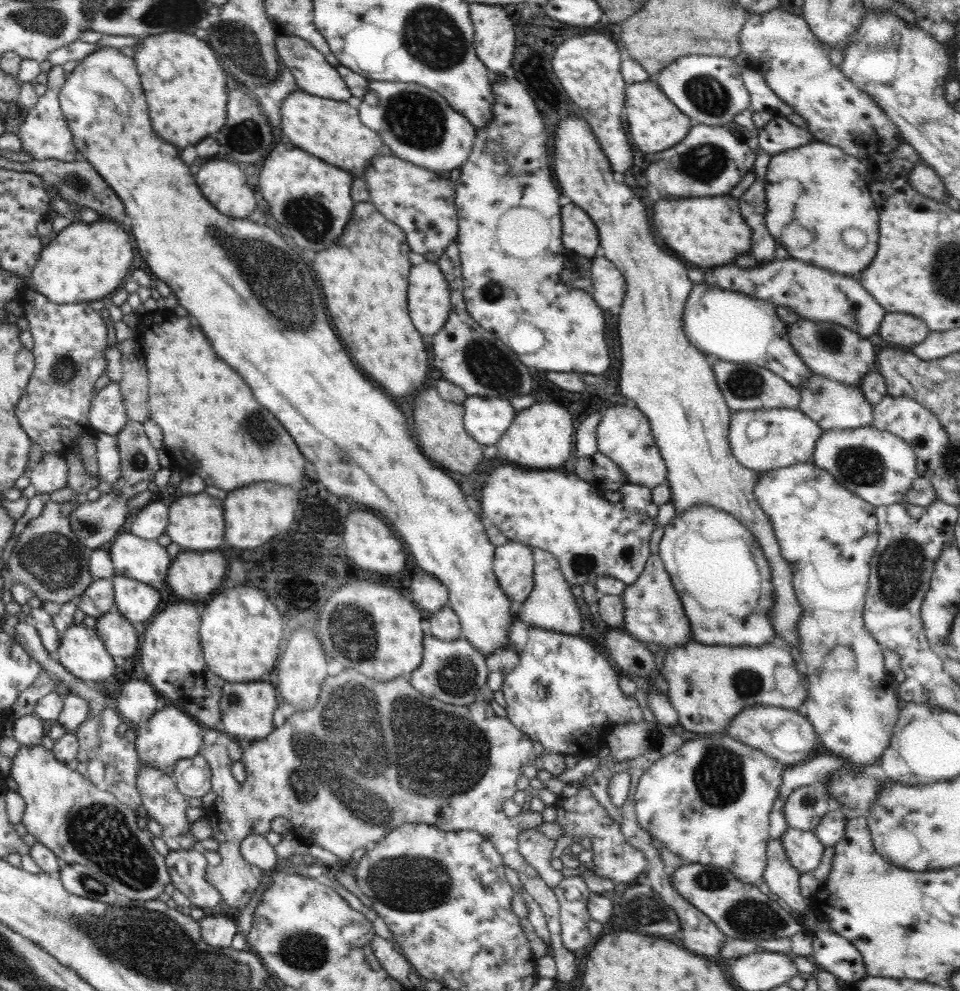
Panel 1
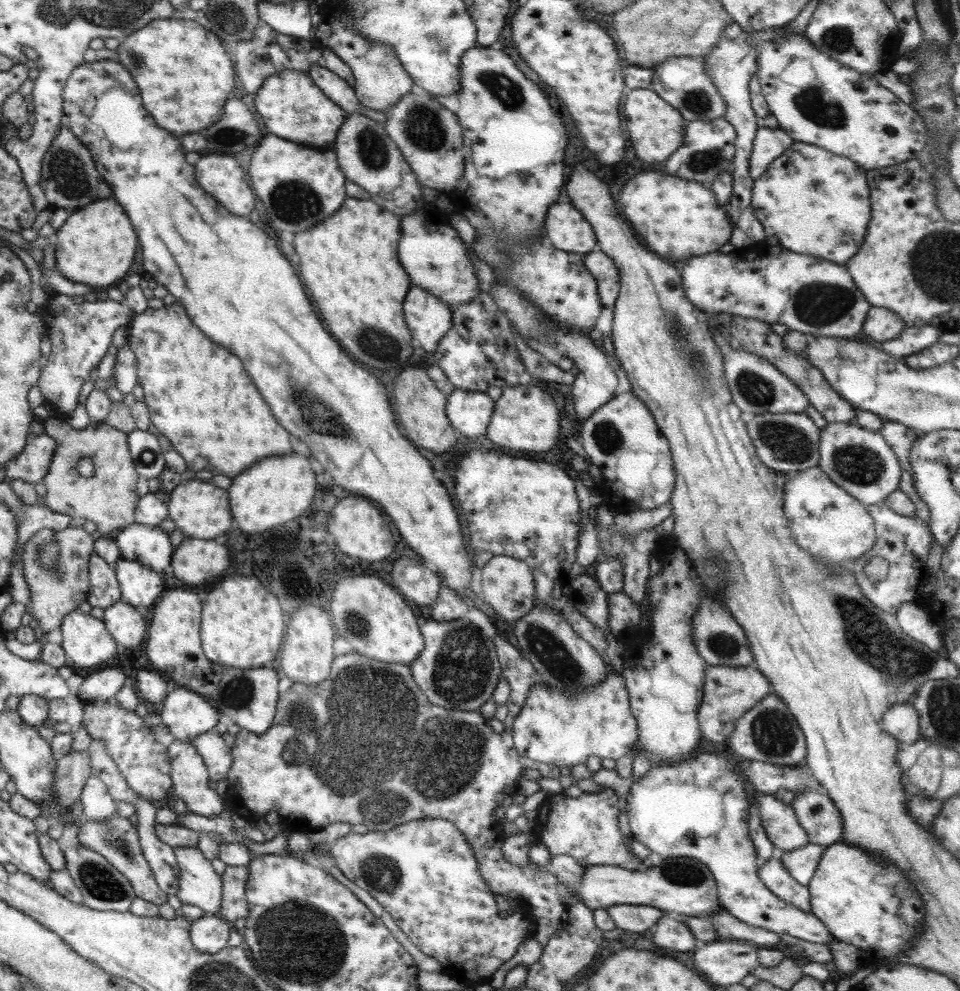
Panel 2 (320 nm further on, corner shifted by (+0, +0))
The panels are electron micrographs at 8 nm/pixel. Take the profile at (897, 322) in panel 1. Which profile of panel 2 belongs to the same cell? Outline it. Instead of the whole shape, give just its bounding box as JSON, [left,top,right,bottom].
[863,308,906,342]

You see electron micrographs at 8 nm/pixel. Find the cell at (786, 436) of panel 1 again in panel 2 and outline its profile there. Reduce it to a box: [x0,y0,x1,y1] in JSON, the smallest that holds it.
[741,413,821,475]

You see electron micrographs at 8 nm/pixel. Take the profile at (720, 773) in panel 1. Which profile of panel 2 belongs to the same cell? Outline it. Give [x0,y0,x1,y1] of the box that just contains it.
[625,752,835,944]

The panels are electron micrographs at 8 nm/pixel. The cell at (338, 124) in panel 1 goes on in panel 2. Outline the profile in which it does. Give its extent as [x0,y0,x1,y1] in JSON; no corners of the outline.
[254,70,348,150]

